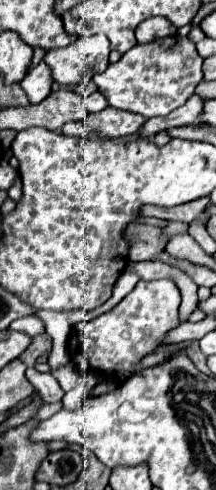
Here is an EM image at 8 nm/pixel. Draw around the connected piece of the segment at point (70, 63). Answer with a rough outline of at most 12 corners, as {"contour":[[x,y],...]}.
{"contour":[[104,34],[50,50],[54,82],[72,86],[108,68]]}

